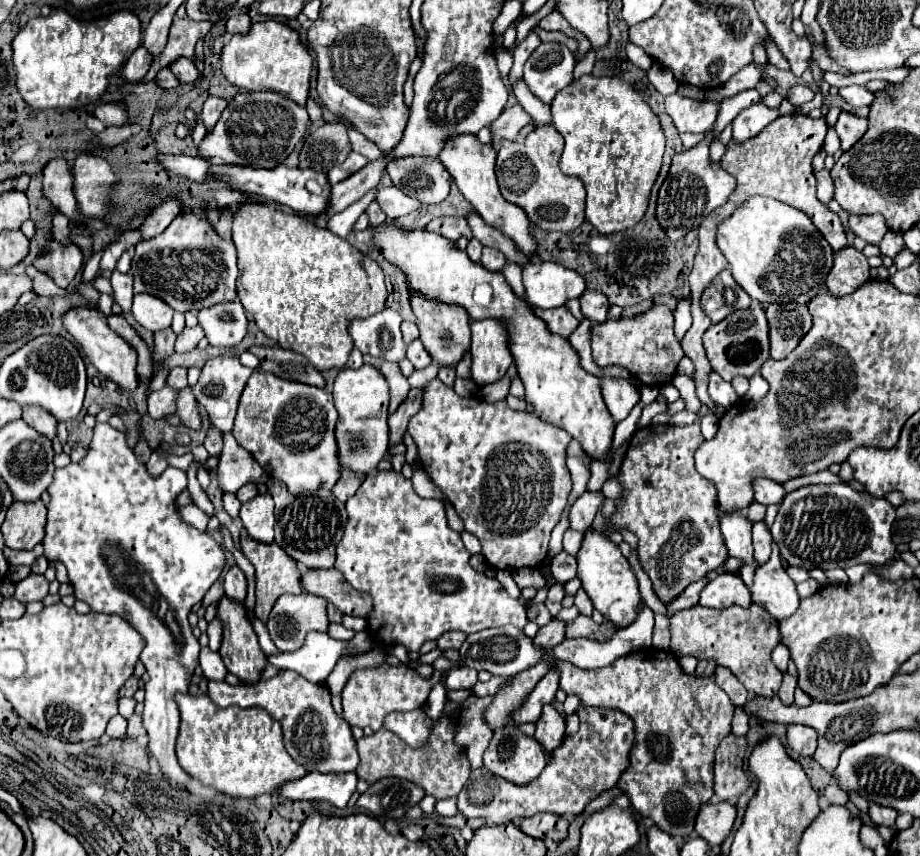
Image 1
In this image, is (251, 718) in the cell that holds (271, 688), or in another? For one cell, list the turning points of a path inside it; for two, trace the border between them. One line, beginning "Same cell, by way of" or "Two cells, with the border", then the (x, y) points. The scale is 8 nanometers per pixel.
Two cells, with the border (215, 703), (218, 707), (223, 708), (230, 707), (230, 705), (237, 705), (243, 708), (263, 707), (274, 719), (280, 722), (283, 731), (283, 742)

